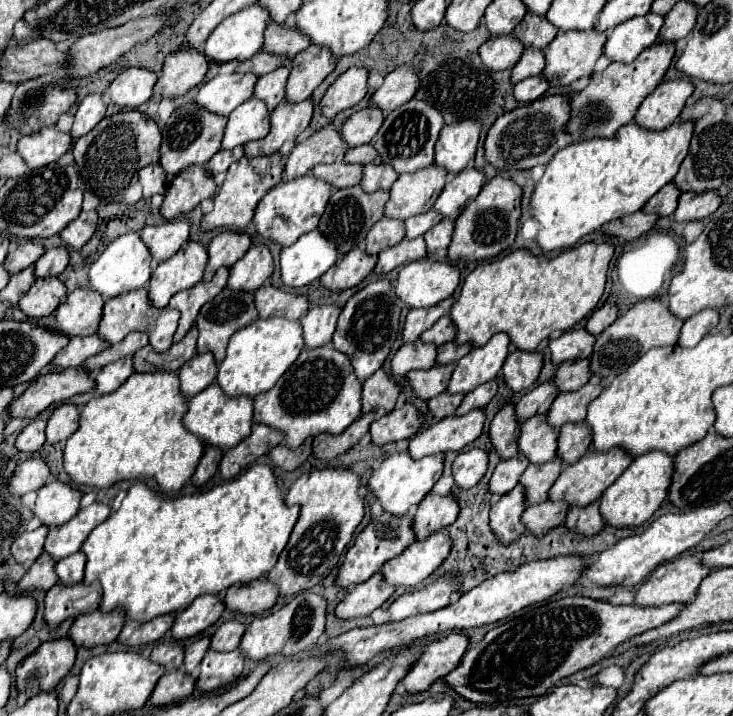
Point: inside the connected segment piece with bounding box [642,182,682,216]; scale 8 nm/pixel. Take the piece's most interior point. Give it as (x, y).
(664, 203)

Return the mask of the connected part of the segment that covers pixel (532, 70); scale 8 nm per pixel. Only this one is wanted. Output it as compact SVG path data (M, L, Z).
M526 48L524 50L524 56L520 58L520 62L512 68L512 82L518 84L520 80L524 80L528 76L542 74L544 66L546 66L544 52L538 50L538 48Z

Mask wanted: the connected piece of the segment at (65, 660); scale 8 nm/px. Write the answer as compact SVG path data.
M68 636L44 642L24 664L20 664L20 668L16 668L16 686L28 698L42 690L54 690L70 672L74 660L76 646Z

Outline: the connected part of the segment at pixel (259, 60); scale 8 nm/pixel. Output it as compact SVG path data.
M258 52L250 60L242 62L240 68L238 68L238 72L254 72L254 74L262 76L262 74L274 72L276 68L286 66L286 64L290 64L288 56L276 56L276 54L270 54L270 52Z

